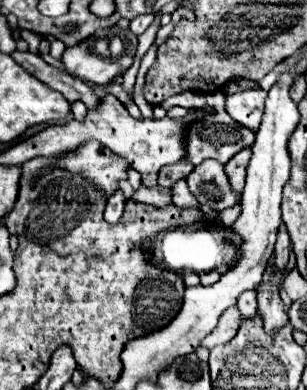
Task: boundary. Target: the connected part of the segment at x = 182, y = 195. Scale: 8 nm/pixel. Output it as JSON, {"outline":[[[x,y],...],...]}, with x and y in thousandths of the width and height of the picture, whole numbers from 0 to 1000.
{"outline":[[[606,456],[580,462],[567,477],[560,477],[560,518],[573,528],[645,528],[645,513],[625,503],[625,492],[612,487],[606,477]]]}

